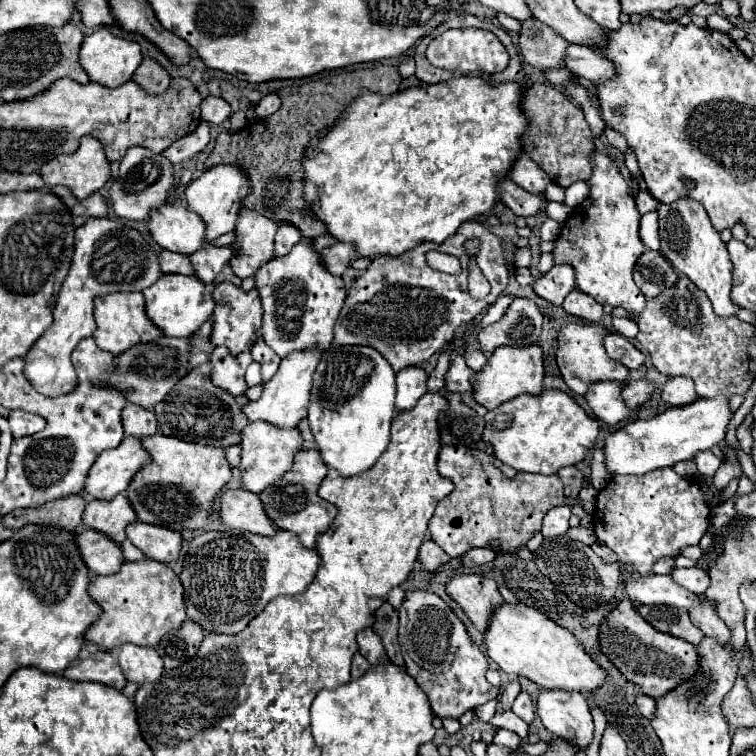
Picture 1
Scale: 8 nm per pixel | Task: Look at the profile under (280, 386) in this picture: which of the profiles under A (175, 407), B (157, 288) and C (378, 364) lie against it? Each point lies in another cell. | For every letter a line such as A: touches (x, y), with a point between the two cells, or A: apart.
A: touches (244, 413)
B: apart
C: touches (311, 385)

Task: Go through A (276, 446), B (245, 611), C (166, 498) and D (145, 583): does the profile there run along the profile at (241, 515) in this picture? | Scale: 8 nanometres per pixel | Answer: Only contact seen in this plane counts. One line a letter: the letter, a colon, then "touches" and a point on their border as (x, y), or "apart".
A: touches (249, 490)
B: touches (250, 531)
C: touches (216, 501)
D: apart

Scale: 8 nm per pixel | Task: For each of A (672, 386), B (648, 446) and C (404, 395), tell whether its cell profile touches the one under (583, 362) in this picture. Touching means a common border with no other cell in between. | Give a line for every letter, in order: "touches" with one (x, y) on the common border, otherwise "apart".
A: apart
B: apart
C: apart

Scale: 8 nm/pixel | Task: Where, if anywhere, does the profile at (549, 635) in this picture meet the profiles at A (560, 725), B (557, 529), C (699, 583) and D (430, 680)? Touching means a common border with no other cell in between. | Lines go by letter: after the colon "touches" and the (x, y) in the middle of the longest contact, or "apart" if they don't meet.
A: touches (562, 689)
B: apart
C: apart
D: touches (486, 655)

